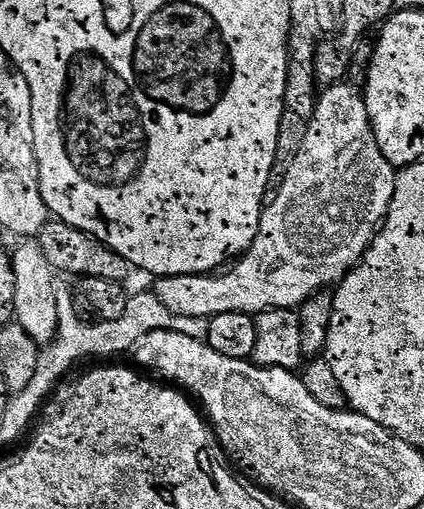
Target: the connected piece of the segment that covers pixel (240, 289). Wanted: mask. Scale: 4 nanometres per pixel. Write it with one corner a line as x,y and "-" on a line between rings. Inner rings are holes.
345,80
321,91
320,95
326,102
320,102
322,110
313,107
312,111
318,116
318,122
314,122
314,130
308,130
310,138
300,138
306,144
306,150
302,150
302,158
289,159
290,167
286,170
286,179
283,180
274,203
272,198
263,209
256,240
245,254
222,272
227,274
185,274
158,278
155,281
152,291
167,306
171,315
183,314
186,318
210,320
223,314
262,316
267,312
294,310
295,307
304,305
313,294
337,287
370,253
371,240
381,234
395,205
394,193
398,190
398,178
394,175
395,163
388,157
387,151
382,151
382,146
374,135
377,134
376,128
370,122
363,91
349,84
-
286,254
298,254
298,258
286,262
-
270,278
278,278
278,291
271,298
265,298
262,293
265,292

